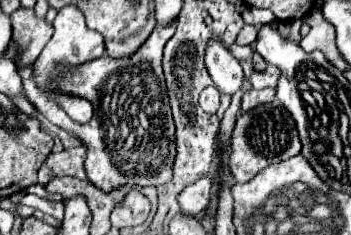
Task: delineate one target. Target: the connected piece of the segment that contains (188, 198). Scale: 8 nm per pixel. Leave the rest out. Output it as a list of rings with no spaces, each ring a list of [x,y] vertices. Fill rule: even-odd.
[[[201,177],[199,181],[191,183],[179,195],[181,211],[185,211],[187,215],[203,213],[207,209],[209,201],[211,201],[211,189],[213,189],[213,179],[211,177]]]

